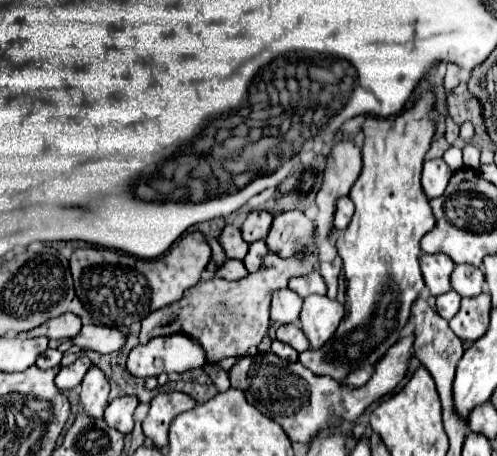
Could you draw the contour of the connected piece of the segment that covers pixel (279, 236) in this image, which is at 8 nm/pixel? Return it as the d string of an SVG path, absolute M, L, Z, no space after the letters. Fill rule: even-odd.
M284 211L274 217L266 235L266 245L280 257L292 257L310 249L314 237L314 223L302 211Z

